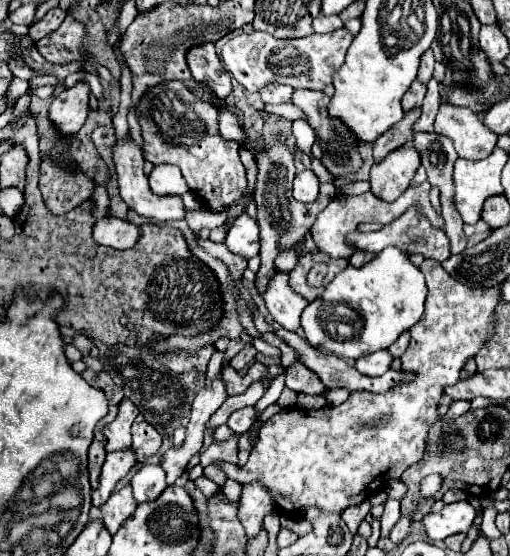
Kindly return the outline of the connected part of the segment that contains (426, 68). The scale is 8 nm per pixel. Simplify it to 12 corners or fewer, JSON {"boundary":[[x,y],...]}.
{"boundary":[[428,48],[420,58],[418,80],[432,78],[434,54]]}

